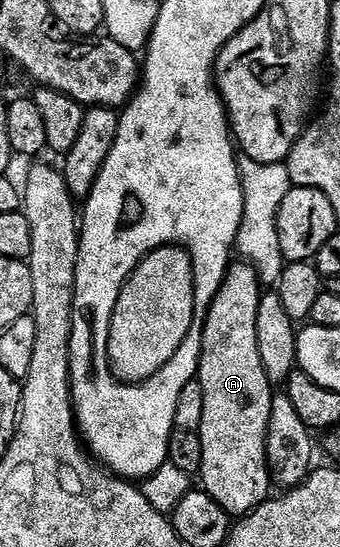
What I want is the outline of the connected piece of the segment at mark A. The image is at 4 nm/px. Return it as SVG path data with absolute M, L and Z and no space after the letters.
M234 262L226 269L226 276L222 279L222 285L218 287L211 300L209 308L205 309L204 316L206 321L200 324L202 330L202 349L200 350L200 362L198 363L198 374L196 382L204 390L204 418L200 418L200 426L196 429L200 438L200 450L204 450L204 458L202 459L202 470L200 473L201 491L207 492L209 496L215 500L223 510L232 518L241 518L247 516L254 509L263 504L265 500L271 499L272 481L270 478L270 468L266 465L266 435L268 434L268 422L272 414L272 402L274 401L276 392L272 387L270 380L266 377L264 370L264 362L260 362L260 346L256 342L256 314L260 306L260 298L264 295L264 288L258 285L260 281L259 273L253 264L249 262Z

